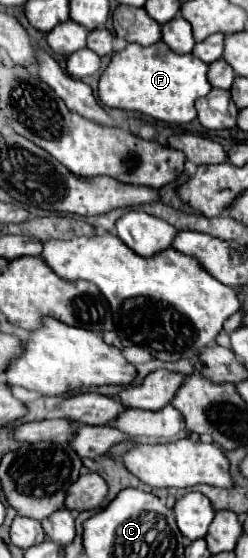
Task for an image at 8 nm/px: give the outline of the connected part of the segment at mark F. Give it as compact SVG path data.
M160 40L152 46L128 44L122 52L116 52L100 76L98 98L108 108L140 112L170 124L188 124L196 118L196 98L206 96L210 90L208 66L194 54L174 54Z

